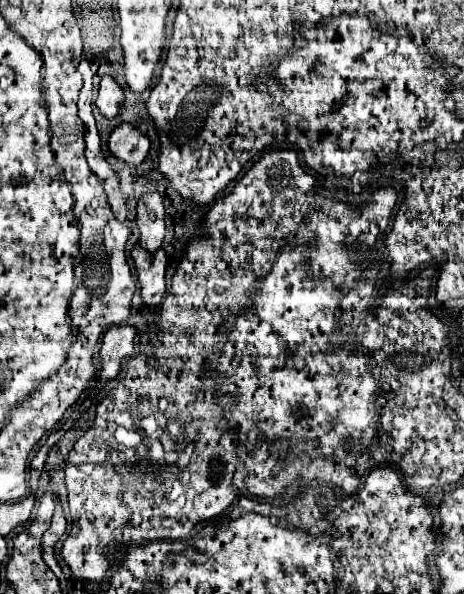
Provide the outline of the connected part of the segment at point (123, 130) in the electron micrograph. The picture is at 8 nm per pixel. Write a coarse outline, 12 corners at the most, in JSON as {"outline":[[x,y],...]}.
{"outline":[[131,122],[109,136],[113,156],[137,166],[149,152],[149,136]]}

